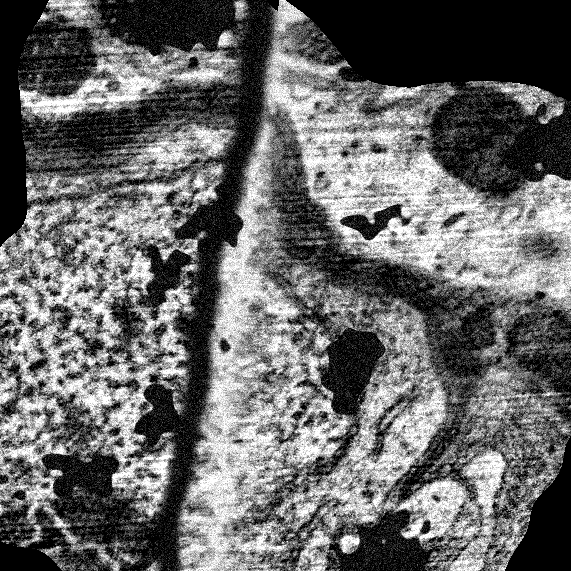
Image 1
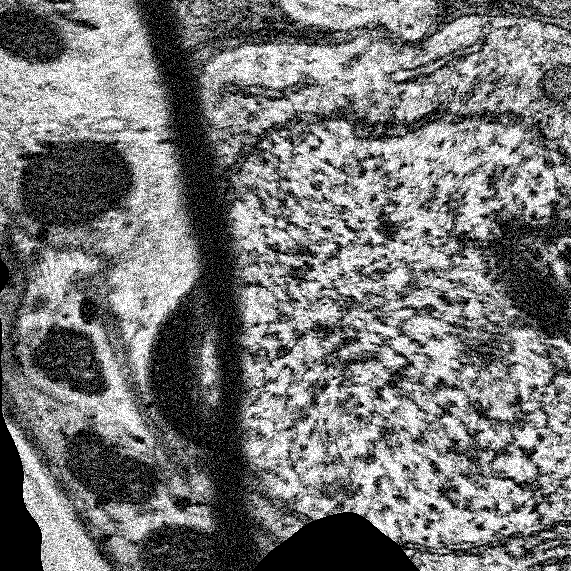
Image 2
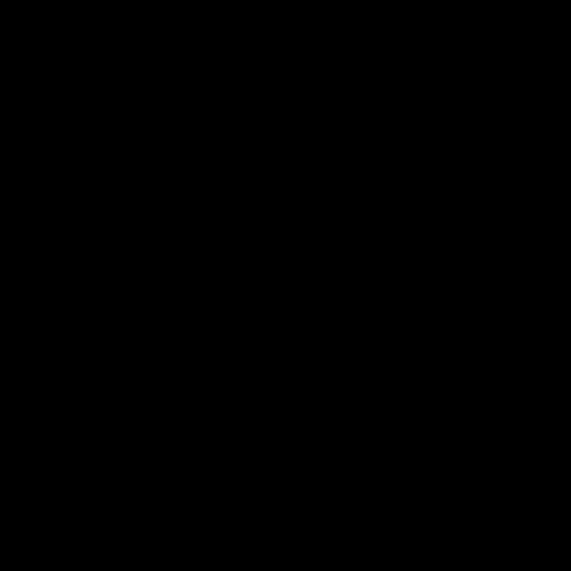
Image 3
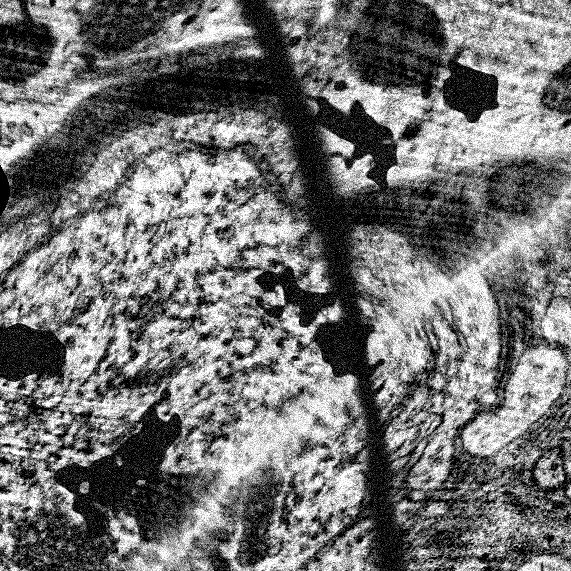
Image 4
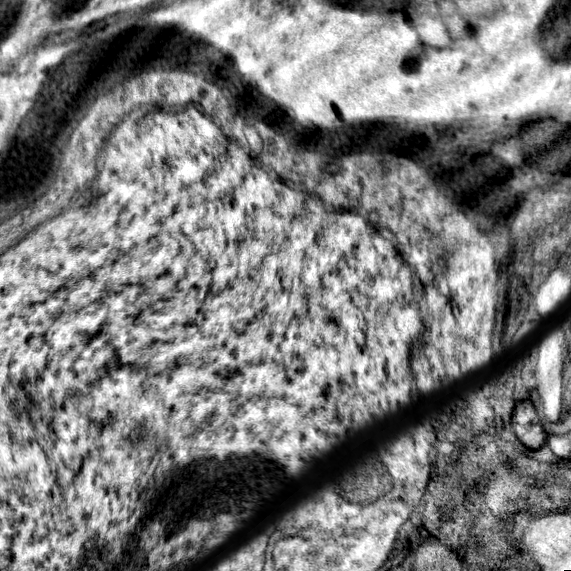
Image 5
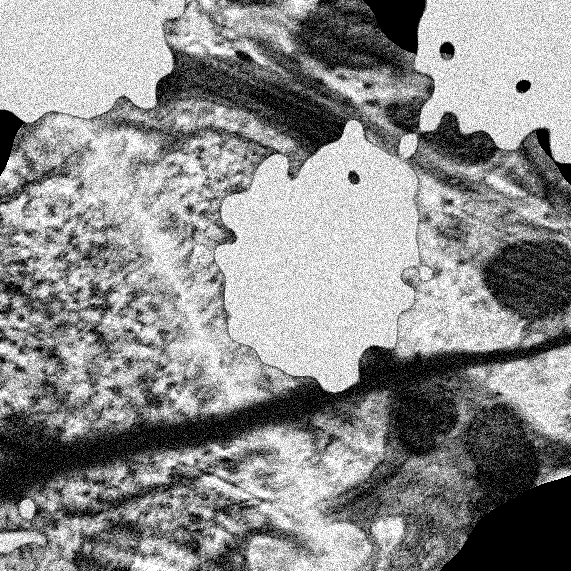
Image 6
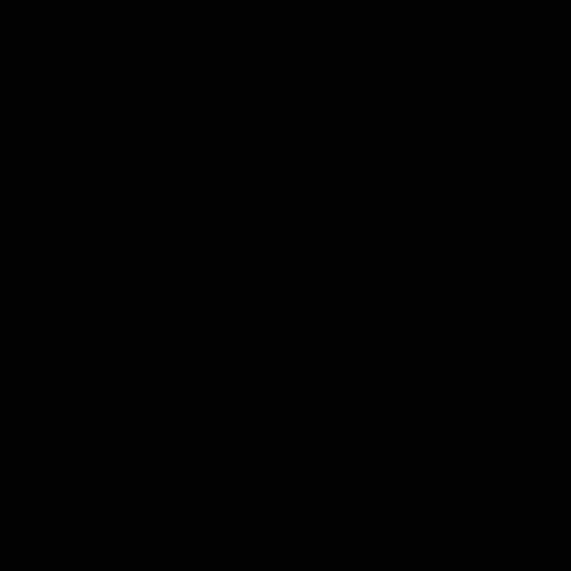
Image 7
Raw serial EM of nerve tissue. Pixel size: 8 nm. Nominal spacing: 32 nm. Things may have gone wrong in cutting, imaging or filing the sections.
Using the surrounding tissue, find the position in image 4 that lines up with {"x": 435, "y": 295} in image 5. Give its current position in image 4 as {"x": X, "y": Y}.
{"x": 441, "y": 327}

